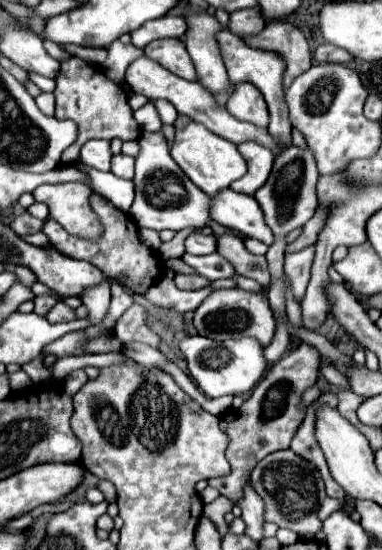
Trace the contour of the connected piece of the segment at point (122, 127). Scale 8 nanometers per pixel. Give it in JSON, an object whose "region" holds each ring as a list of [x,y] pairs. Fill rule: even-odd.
{"region":[[[70,57],[66,63],[62,63],[62,69],[56,77],[54,97],[56,97],[56,115],[54,117],[76,121],[78,131],[80,131],[76,143],[72,143],[62,153],[62,163],[66,163],[66,165],[72,165],[78,161],[80,147],[90,139],[112,141],[114,137],[118,137],[122,141],[128,141],[128,139],[140,137],[140,127],[132,117],[132,109],[126,103],[126,91],[122,89],[122,85],[118,85],[110,77],[106,77],[106,73],[102,73],[100,69],[96,69],[94,65],[78,59],[78,57]]]}

